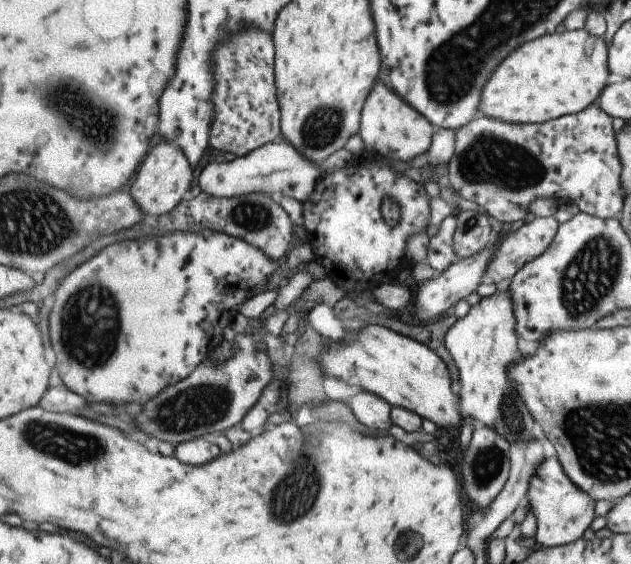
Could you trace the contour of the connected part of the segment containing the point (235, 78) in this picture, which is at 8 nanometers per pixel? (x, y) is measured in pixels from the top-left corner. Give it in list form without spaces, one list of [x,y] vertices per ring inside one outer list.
[[[261,28],[233,32],[232,40],[221,42],[217,47],[212,65],[217,77],[216,93],[212,97],[216,107],[216,120],[212,123],[212,147],[241,157],[265,144],[283,139],[273,33]]]

